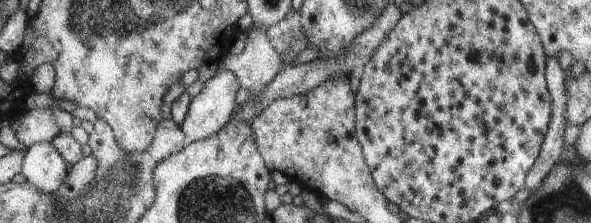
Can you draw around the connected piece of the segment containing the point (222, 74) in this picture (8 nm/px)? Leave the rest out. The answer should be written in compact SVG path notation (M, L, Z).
M220 68L205 82L202 91L190 101L186 119L181 125L188 142L218 133L232 119L232 113L237 108L238 89L240 79L225 68Z

